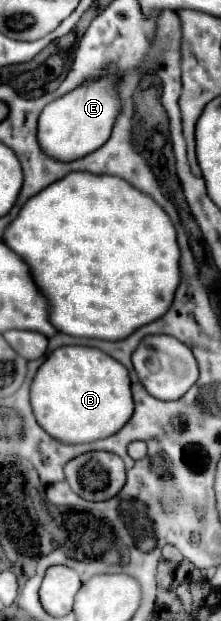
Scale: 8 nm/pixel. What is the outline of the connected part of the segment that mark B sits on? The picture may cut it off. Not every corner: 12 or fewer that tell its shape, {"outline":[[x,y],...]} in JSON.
{"outline":[[56,348],[30,400],[66,444],[108,438],[134,412],[128,370]]}

